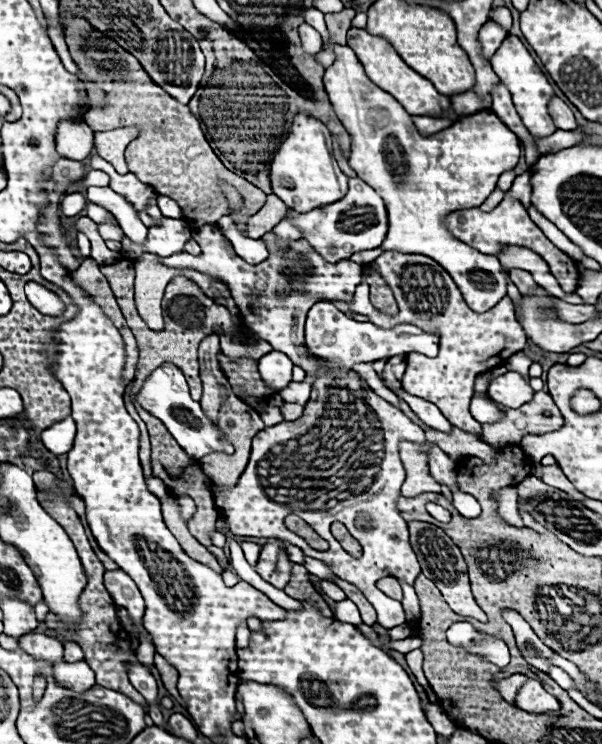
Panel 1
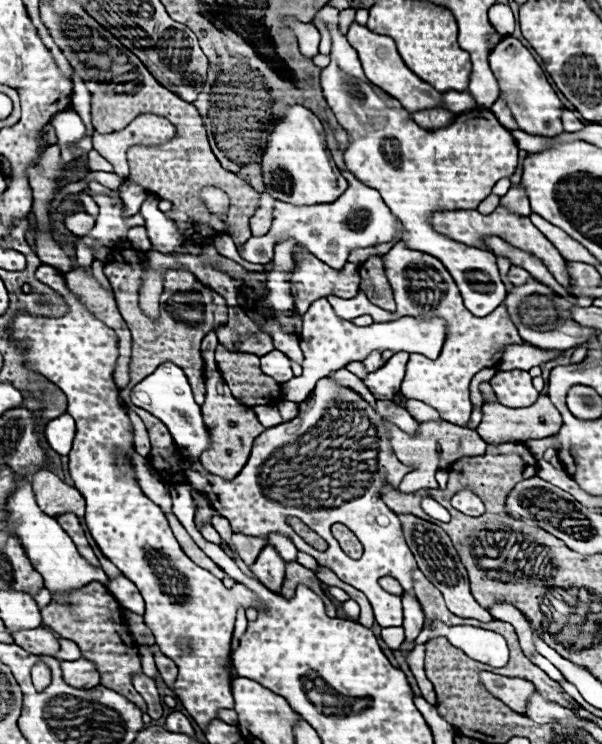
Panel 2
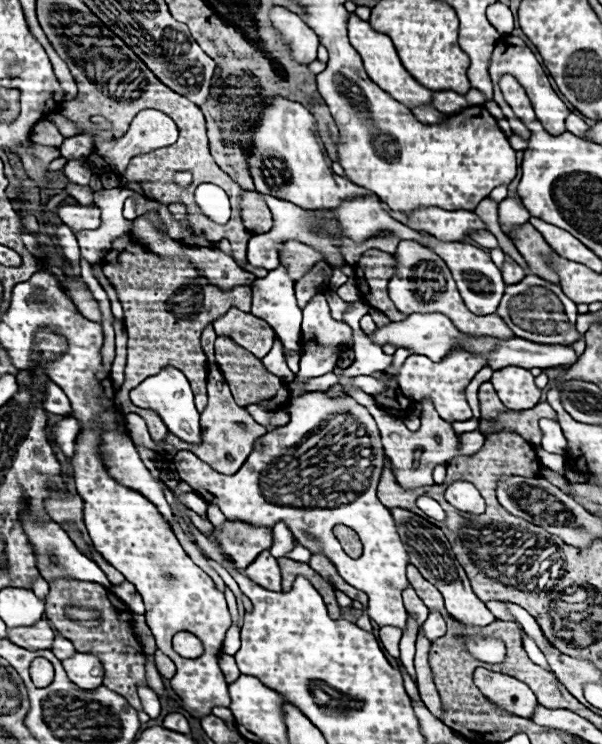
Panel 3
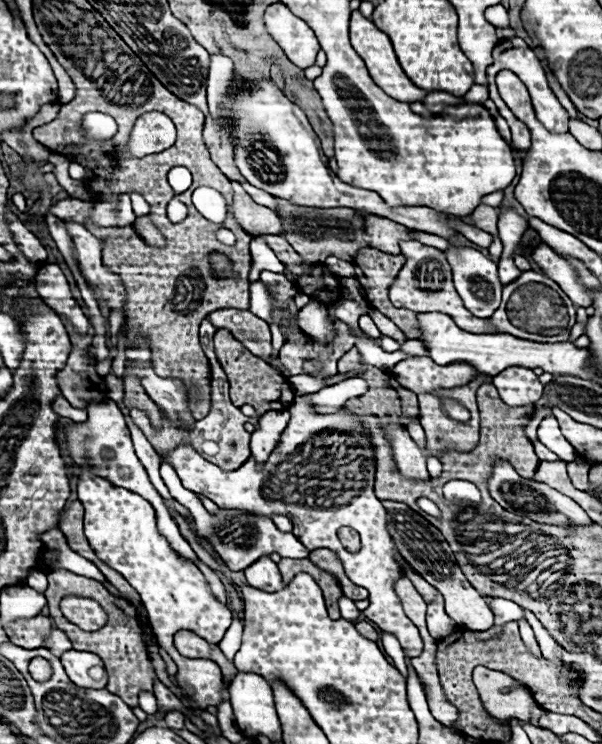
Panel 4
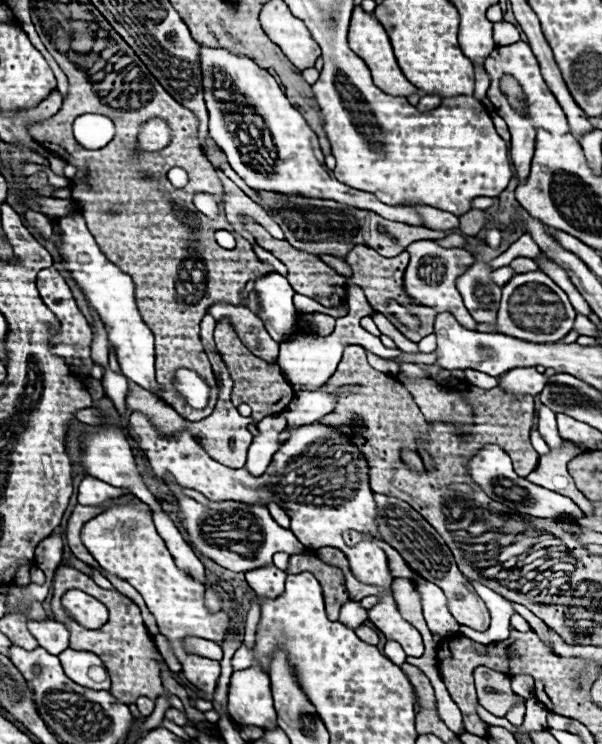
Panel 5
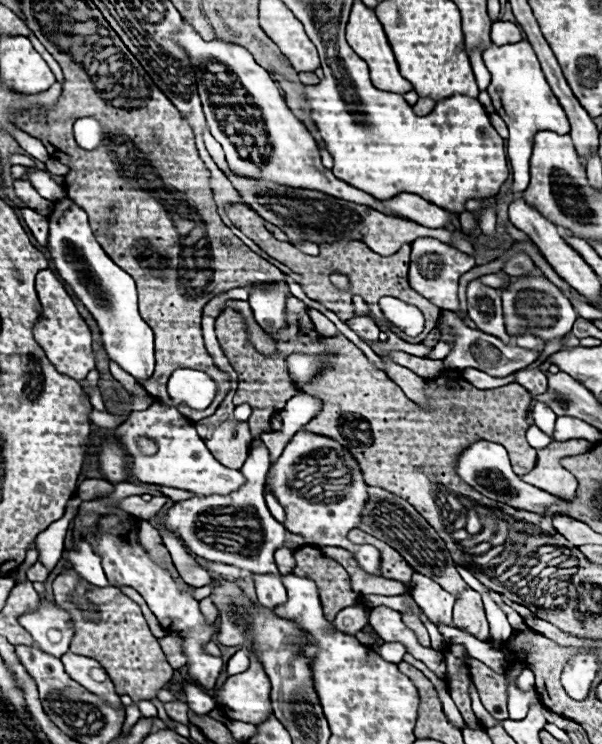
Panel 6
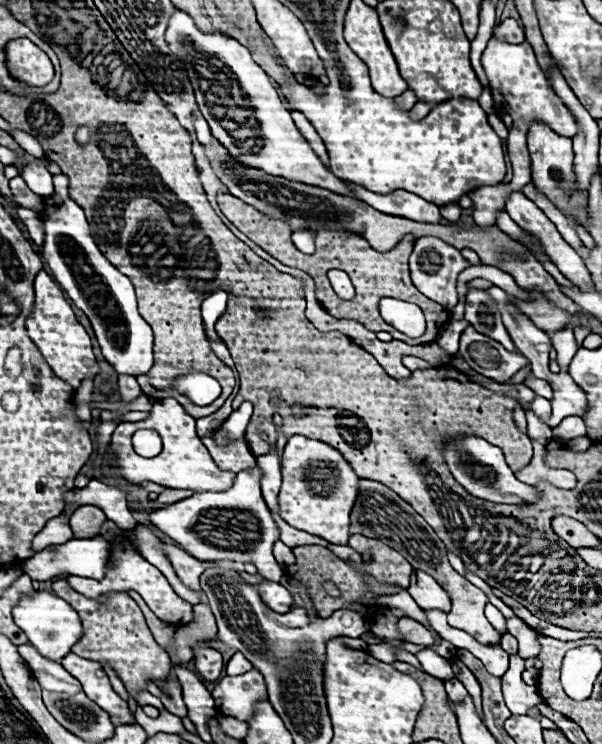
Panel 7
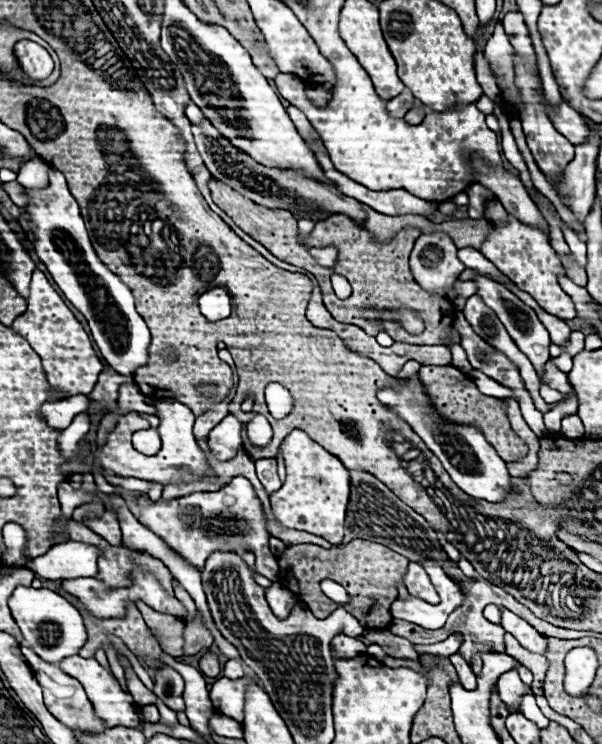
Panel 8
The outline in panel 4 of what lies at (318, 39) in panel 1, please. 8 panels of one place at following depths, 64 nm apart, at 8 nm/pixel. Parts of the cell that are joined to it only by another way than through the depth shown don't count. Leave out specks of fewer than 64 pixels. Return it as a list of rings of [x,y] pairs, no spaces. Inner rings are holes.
[[[282,2],[268,6],[264,12],[264,24],[268,34],[280,44],[290,62],[294,62],[298,68],[308,68],[314,64],[316,54],[320,52],[314,32]]]

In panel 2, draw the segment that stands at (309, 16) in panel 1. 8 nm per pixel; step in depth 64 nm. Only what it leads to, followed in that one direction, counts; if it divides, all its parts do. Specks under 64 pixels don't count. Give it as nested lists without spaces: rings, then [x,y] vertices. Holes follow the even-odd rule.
[[[314,18],[311,23],[317,28],[317,30],[319,31],[320,35],[321,35],[321,41],[319,44],[319,53],[323,54],[323,55],[329,55],[330,54],[330,50],[331,50],[331,46],[332,46],[332,42],[331,42],[331,37],[330,34],[326,28],[326,26],[324,25],[324,23],[317,19]]]

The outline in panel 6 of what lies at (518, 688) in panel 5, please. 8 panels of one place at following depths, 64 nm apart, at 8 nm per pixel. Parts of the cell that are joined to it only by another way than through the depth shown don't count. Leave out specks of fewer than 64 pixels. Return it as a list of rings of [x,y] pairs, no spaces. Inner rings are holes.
[[[523,669],[523,672],[517,678],[517,686],[524,691],[529,691],[535,688],[535,677],[528,669]]]

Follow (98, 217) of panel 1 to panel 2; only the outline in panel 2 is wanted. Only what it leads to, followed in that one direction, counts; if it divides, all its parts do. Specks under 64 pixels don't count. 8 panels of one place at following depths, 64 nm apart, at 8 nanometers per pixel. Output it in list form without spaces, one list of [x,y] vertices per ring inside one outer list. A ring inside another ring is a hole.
[[[86,190],[78,192],[76,196],[78,196],[78,202],[80,202],[80,206],[82,206],[82,208],[84,208],[88,214],[92,214],[92,216],[98,216],[98,206],[96,206],[96,202],[92,200],[92,196],[90,196]]]

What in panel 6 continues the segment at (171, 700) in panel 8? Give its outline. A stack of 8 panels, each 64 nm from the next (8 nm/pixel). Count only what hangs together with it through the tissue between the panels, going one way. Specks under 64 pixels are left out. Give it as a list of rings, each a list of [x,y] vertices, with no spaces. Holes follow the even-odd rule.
[[[176,698],[174,702],[166,702],[164,708],[166,708],[168,716],[174,718],[176,722],[182,722],[182,724],[188,722],[188,706],[186,706],[186,702],[182,702],[180,698]]]

